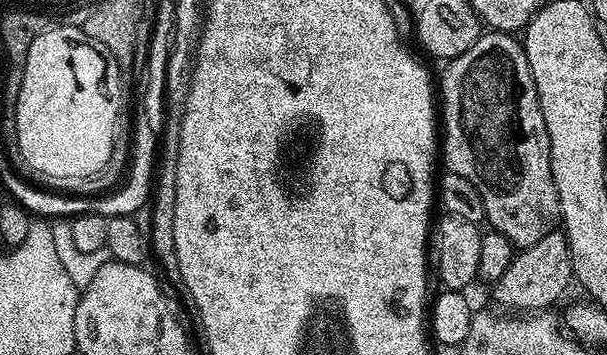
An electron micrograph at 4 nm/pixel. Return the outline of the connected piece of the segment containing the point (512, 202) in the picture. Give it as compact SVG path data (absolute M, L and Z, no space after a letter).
M484 31L473 45L462 51L462 55L452 58L443 68L444 78L438 81L438 101L442 106L443 168L454 175L462 175L462 179L470 179L470 183L478 187L484 216L491 228L506 235L517 250L530 248L550 235L561 220L558 191L550 171L550 135L546 131L546 119L542 119L534 75L523 44L513 34Z

